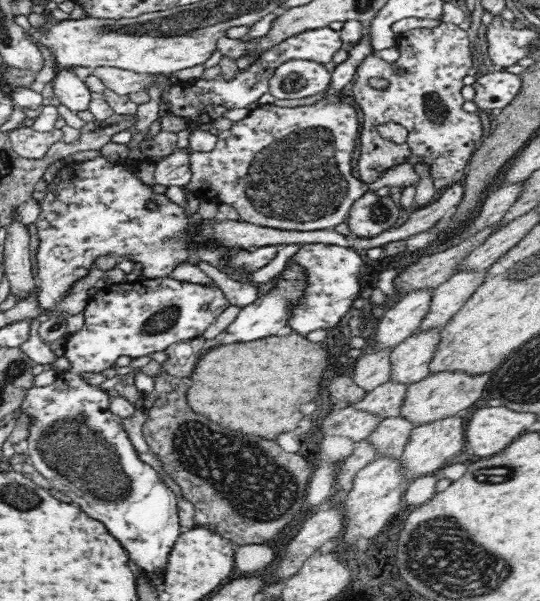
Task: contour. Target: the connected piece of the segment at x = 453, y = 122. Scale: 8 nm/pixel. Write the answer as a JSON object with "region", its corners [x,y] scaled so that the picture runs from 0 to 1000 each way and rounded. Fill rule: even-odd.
{"region":[[[819,37],[815,43],[804,48],[761,48],[731,58],[728,78],[739,83],[733,108],[750,113],[752,123],[744,126],[731,123],[726,110],[698,95],[698,85],[694,85],[694,92],[681,93],[667,106],[659,120],[661,130],[657,130],[652,143],[657,176],[672,190],[672,201],[667,203],[669,243],[661,270],[665,298],[687,304],[694,296],[702,296],[717,280],[724,280],[731,273],[761,270],[767,275],[783,266],[798,276],[798,293],[807,314],[820,313],[828,306],[839,306],[839,303],[852,303],[857,296],[857,283],[869,273],[872,256],[891,240],[891,230],[894,230],[894,210],[887,191],[881,186],[863,186],[854,178],[859,170],[857,161],[854,161],[854,146],[859,143],[857,128],[865,126],[865,116],[876,106],[865,53],[852,48],[844,40]],[[687,130],[713,131],[719,141],[707,148],[687,145],[683,141]],[[719,203],[731,203],[757,218],[750,238],[735,240],[706,228],[698,211]]]}

